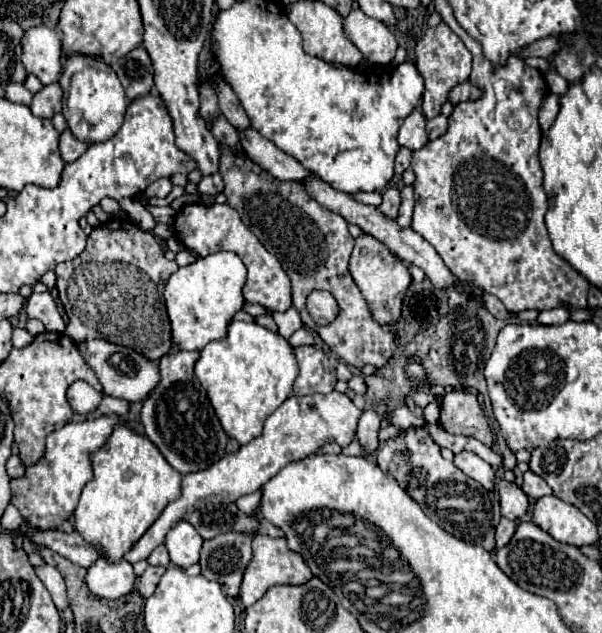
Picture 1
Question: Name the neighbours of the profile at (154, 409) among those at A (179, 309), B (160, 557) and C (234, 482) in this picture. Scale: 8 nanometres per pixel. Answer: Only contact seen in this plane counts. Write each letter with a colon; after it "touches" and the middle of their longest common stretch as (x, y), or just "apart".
A: touches (186, 349)
B: apart
C: touches (206, 467)

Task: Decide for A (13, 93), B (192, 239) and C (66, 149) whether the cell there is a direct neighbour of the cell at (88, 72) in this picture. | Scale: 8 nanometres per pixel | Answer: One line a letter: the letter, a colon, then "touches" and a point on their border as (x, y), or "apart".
A: apart
B: apart
C: touches (76, 137)

